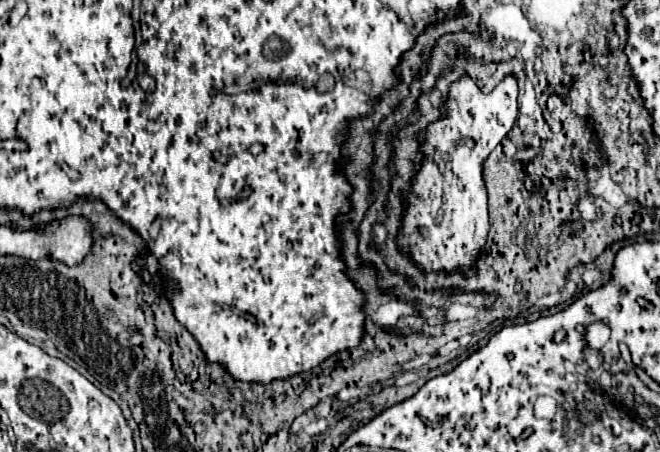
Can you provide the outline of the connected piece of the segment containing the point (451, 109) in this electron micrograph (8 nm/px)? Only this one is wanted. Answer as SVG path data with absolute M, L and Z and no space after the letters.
M463 74L455 84L449 84L449 98L443 104L443 114L439 120L429 124L419 134L419 152L423 154L423 162L419 172L413 176L411 200L407 200L407 224L403 224L403 232L399 232L397 246L399 250L415 262L421 272L459 272L459 270L475 270L475 262L481 256L489 220L487 220L487 192L483 182L483 162L489 152L501 142L503 136L513 128L517 120L517 80L513 76L505 78L493 94L483 94L469 74Z

